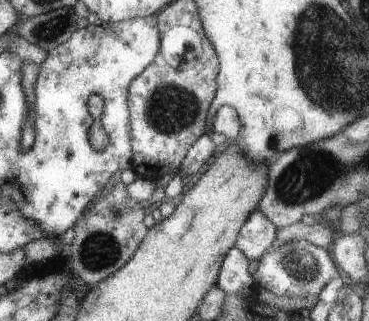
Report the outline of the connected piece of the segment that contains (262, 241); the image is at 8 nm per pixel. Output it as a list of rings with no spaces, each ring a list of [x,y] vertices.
[[[255,208],[239,228],[234,246],[248,260],[258,260],[273,244],[276,231],[273,223]]]

